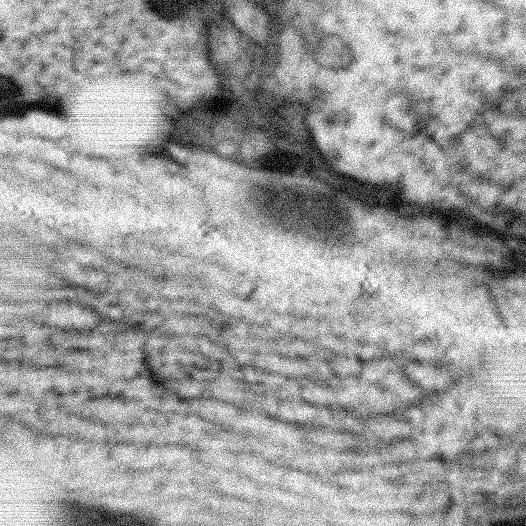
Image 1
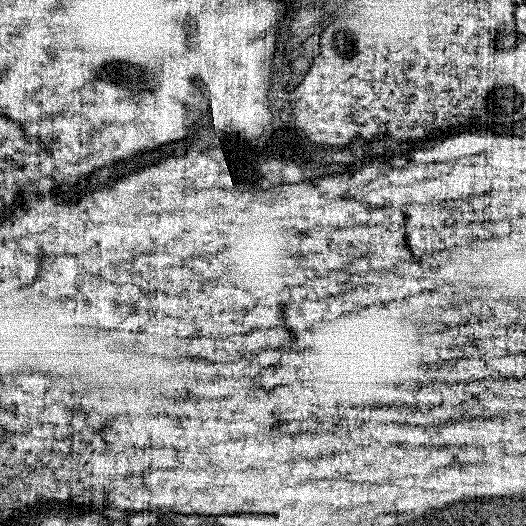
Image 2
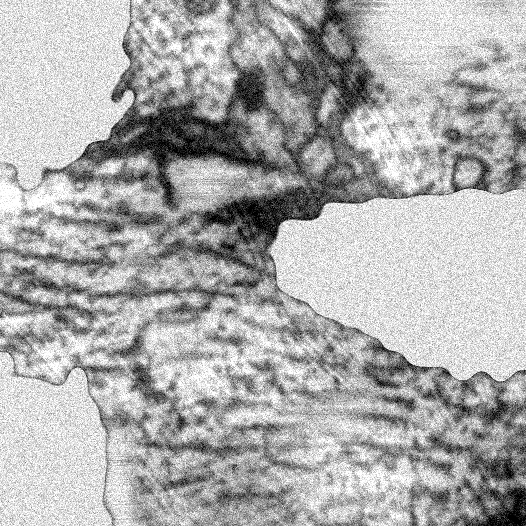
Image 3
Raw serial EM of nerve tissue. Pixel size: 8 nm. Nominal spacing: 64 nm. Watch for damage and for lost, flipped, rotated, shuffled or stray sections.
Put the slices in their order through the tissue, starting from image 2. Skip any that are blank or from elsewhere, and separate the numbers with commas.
2, 1, 3

